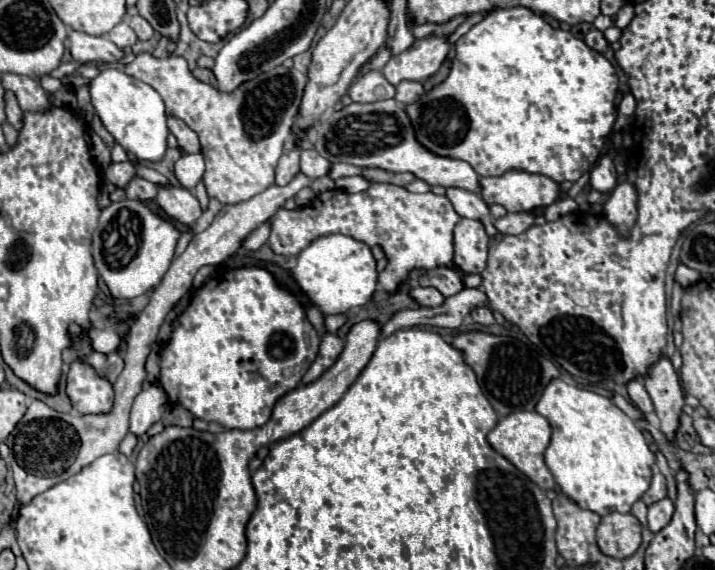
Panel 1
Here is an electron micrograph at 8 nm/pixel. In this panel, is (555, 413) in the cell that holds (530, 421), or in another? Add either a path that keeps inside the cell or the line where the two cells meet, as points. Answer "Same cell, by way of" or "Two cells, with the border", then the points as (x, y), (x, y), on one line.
Two cells, with the border (535, 410), (548, 420), (552, 428), (551, 441), (544, 453), (544, 459), (550, 473), (554, 476), (557, 489)

